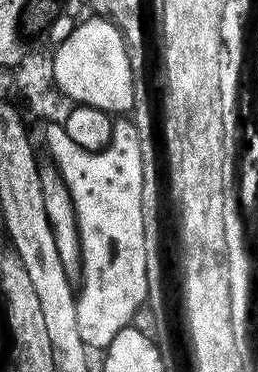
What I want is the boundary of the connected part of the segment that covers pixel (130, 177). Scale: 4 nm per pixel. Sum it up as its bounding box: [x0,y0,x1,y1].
[47,117,149,350]

